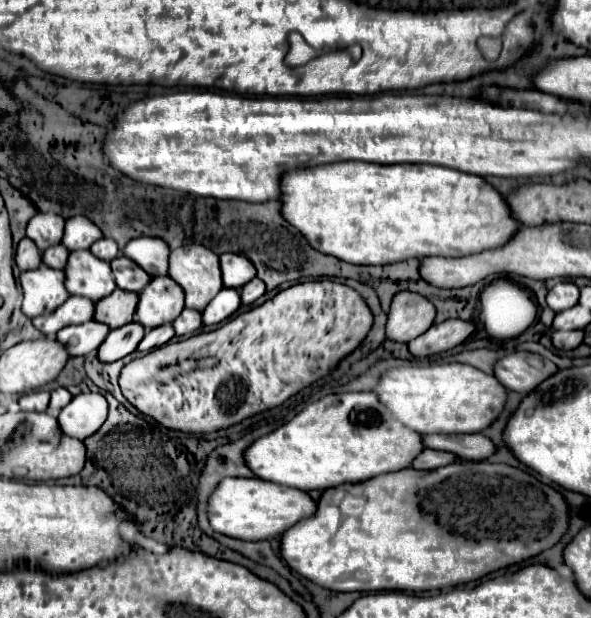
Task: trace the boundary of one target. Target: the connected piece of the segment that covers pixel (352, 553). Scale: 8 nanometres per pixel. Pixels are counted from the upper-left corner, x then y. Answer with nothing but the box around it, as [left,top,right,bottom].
[279,463,567,591]

